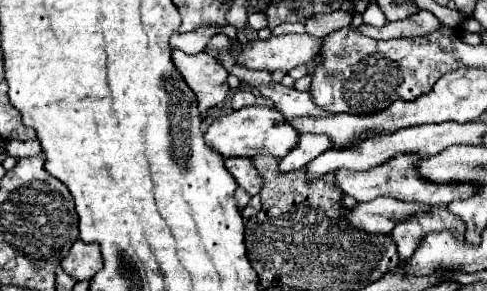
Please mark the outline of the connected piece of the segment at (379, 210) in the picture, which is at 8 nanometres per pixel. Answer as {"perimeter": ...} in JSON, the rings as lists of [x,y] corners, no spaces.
{"perimeter":[[[379,197],[367,203],[357,203],[347,211],[345,219],[353,227],[369,233],[369,235],[387,235],[395,227],[399,219],[411,217],[415,211],[429,211],[433,207],[419,203],[403,203],[391,197]]]}

